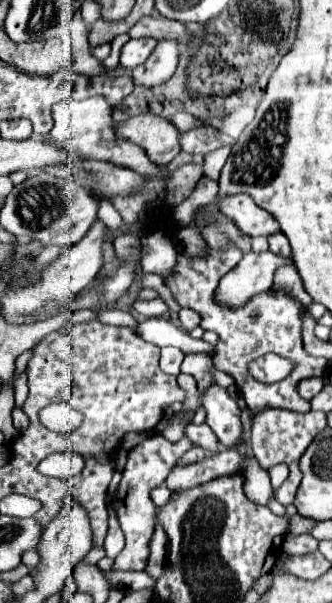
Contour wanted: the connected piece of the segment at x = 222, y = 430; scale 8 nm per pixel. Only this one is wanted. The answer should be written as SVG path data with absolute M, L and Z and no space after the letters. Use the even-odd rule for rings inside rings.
M217 383L209 385L203 393L203 409L207 411L207 425L225 447L235 447L241 437L241 409L229 397L227 389Z

